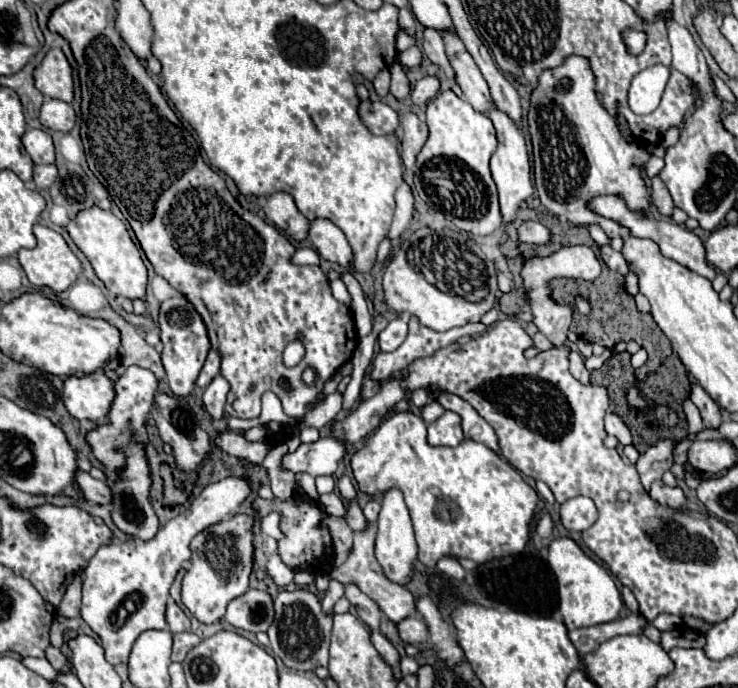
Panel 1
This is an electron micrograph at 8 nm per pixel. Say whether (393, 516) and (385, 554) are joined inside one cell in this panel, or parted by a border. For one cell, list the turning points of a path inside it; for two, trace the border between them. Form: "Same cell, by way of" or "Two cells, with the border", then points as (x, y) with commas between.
Same cell, by way of (391, 550)

